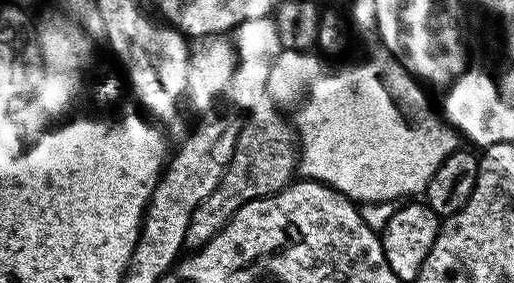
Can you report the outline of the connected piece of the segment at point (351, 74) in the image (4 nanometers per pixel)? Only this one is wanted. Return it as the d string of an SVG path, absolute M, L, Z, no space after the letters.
M272 17L242 21L234 32L234 46L240 59L271 61L267 98L277 103L273 104L287 116L298 136L299 174L332 187L357 205L396 203L423 196L430 185L430 177L438 173L442 161L458 150L456 132L444 122L437 108L428 104L425 88L382 46L373 45L365 59L348 63L335 71L328 64L331 62L325 61L319 54L282 50L276 20Z

